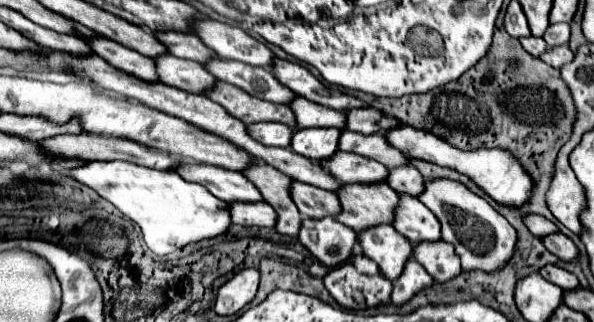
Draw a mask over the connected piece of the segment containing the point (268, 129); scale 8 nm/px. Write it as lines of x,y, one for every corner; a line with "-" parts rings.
261,121
261,123
247,125
247,131
255,141
269,147
289,147
289,141
293,135
289,125
275,123
275,121
267,121
267,123

